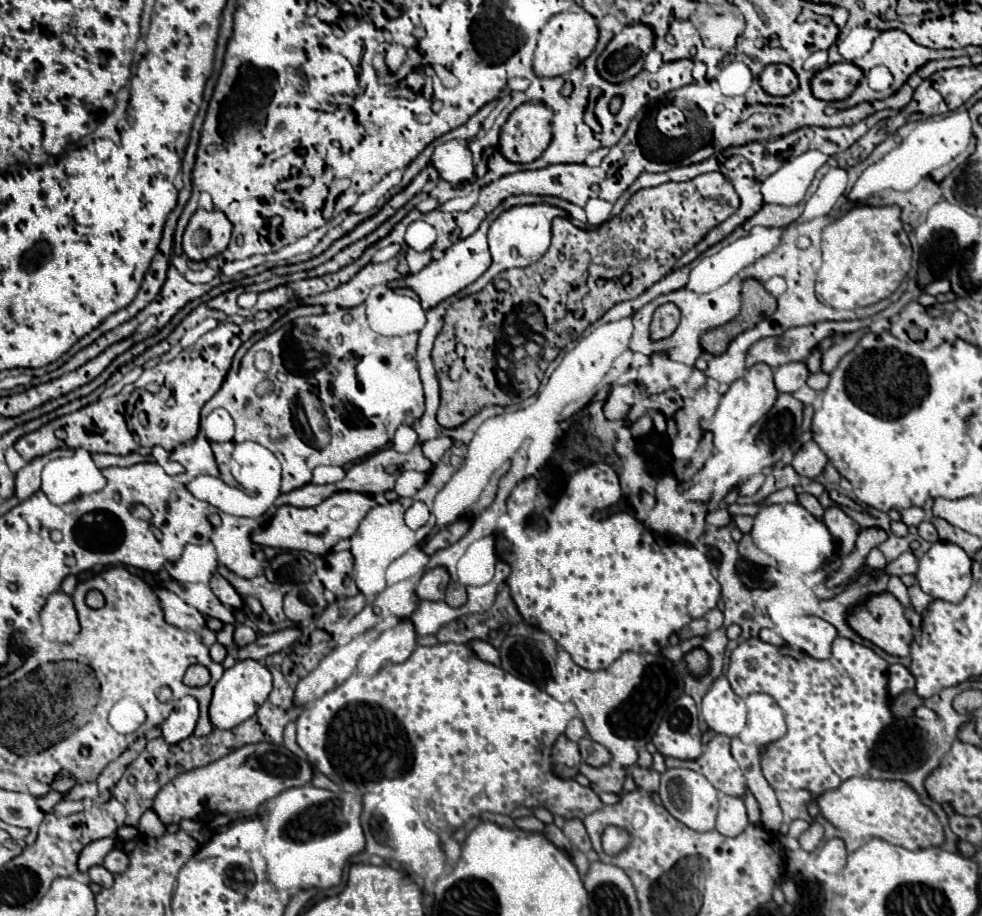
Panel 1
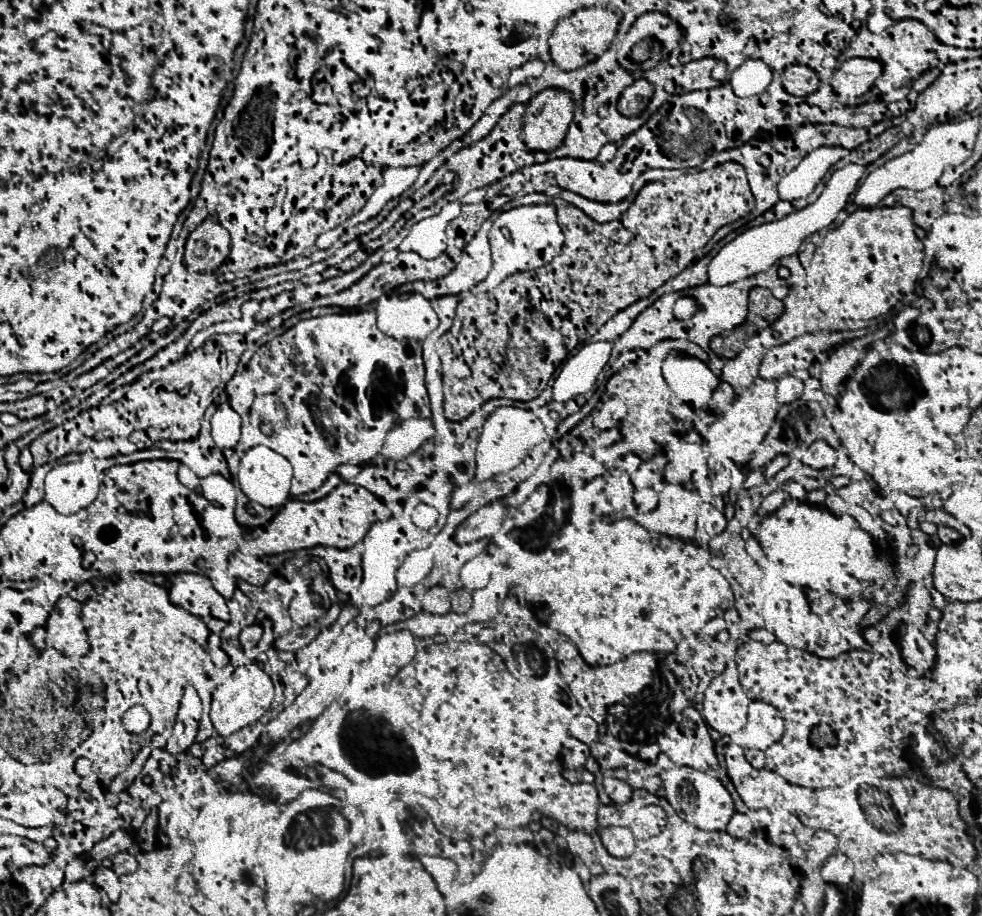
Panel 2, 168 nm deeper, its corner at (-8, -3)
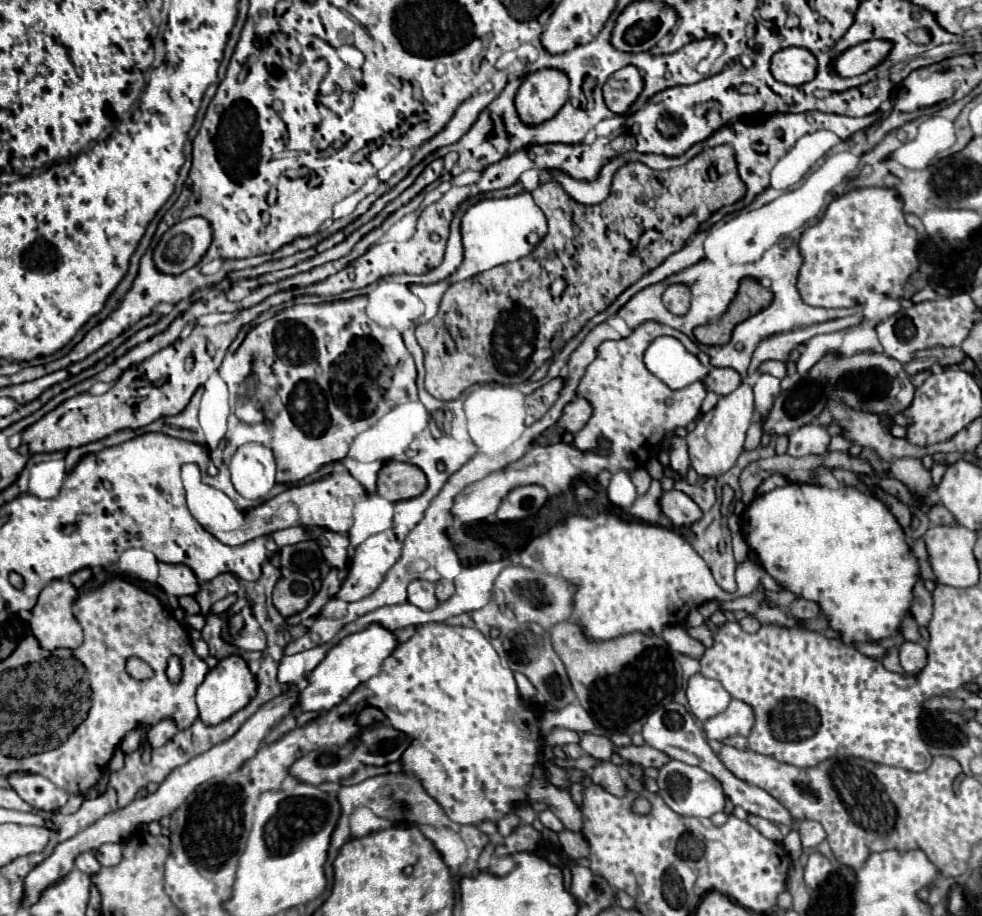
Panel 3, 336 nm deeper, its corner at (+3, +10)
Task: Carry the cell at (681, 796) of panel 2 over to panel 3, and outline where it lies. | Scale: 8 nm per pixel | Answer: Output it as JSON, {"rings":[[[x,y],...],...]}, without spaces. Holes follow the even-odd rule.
{"rings":[[[669,761],[659,769],[657,785],[663,801],[679,815],[711,817],[713,813],[719,813],[725,807],[725,793],[721,789],[721,783],[701,767],[693,767],[681,761]]]}

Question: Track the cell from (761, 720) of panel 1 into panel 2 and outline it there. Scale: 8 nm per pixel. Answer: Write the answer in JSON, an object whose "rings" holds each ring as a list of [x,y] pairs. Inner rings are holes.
{"rings":[[[764,702],[748,704],[748,720],[742,730],[730,736],[730,742],[740,748],[752,748],[764,752],[784,732],[784,722],[776,716],[776,710]]]}

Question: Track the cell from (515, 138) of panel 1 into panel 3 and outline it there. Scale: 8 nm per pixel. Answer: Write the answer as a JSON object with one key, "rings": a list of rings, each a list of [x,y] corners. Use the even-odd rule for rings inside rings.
{"rings":[[[541,69],[525,77],[515,95],[515,107],[525,125],[539,125],[553,119],[567,99],[567,75],[557,69]]]}

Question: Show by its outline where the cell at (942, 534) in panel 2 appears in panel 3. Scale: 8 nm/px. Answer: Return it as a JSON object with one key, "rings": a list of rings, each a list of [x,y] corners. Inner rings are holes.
{"rings":[[[939,503],[939,505],[931,507],[931,511],[929,511],[929,521],[931,521],[931,525],[951,525],[955,519],[953,519],[953,515]]]}

